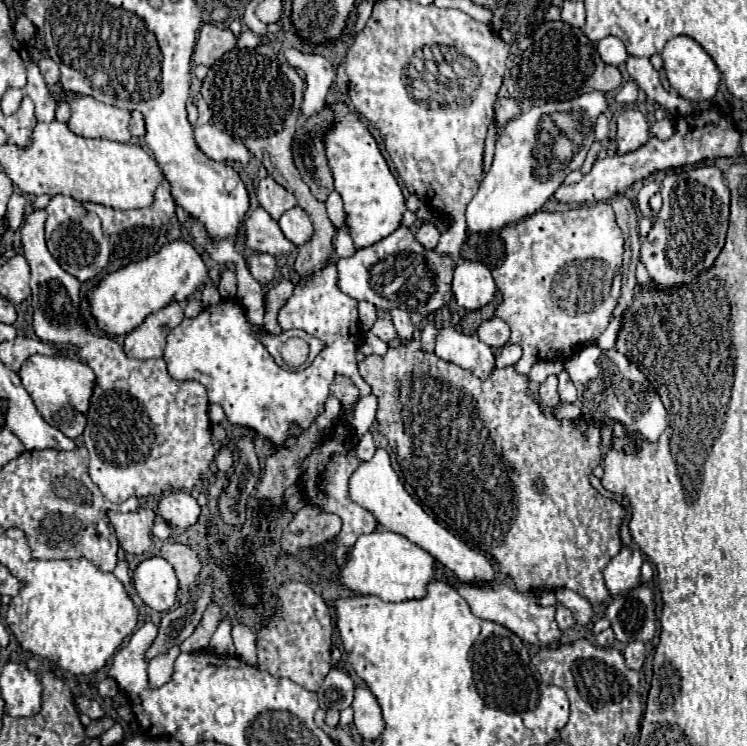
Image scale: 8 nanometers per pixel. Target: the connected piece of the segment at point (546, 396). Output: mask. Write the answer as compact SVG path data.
M550 375L542 385L540 385L540 403L546 409L554 409L560 403L558 397L558 379L556 375Z

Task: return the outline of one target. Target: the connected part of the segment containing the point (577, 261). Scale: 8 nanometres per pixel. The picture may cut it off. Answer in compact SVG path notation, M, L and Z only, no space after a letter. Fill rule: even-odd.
M598 203L594 207L558 213L536 211L518 223L506 225L500 235L506 245L506 257L502 265L492 269L496 287L502 293L496 317L508 323L512 331L510 343L518 343L524 349L524 355L516 363L516 371L528 375L530 367L540 359L568 359L580 347L594 343L612 319L622 285L624 239L612 207L608 203Z

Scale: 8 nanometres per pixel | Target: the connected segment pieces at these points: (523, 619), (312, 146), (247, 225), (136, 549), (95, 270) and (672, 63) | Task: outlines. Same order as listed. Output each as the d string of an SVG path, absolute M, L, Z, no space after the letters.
M448 573L442 575L442 581L452 585L464 597L464 601L470 605L470 611L476 617L508 627L524 643L530 643L530 645L536 645L536 647L548 647L552 641L560 639L560 635L562 635L562 631L560 631L560 627L554 619L556 607L538 605L536 597L532 593L518 593L516 589L508 587L502 581L500 581L500 587L464 587L464 583L460 583L458 579L452 579L452 575L448 575Z
M324 107L318 115L300 123L292 141L294 165L318 201L326 201L328 193L334 189L322 141L322 135L330 125L332 125L332 113Z
M262 207L248 211L242 227L244 227L246 247L252 251L262 251L270 255L288 255L296 249L282 235L278 223Z
M146 507L138 509L136 513L108 511L108 519L116 531L120 547L132 555L142 555L150 547L150 529L154 517L154 511Z
M54 195L46 207L46 213L46 245L50 255L60 263L64 271L74 275L78 281L96 277L106 267L110 257L108 235L104 235L98 215L86 211L80 201L66 195Z
M678 35L666 43L662 51L662 59L664 59L666 77L680 97L694 103L702 103L702 101L710 101L716 95L720 85L720 69L716 67L714 59L706 53L706 49L698 41L686 35Z

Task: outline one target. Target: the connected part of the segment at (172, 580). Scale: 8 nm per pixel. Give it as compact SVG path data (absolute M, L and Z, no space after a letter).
M150 557L136 565L134 587L140 599L154 611L168 611L176 601L178 579L174 567L162 557Z

